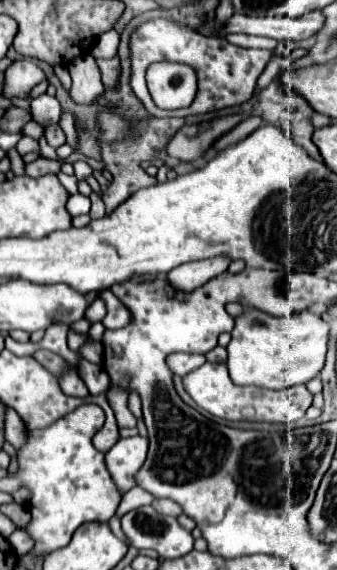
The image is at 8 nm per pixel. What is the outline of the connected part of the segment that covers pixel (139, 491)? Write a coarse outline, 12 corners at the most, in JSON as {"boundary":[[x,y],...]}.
{"boundary":[[143,488],[129,490],[117,508],[117,518],[153,502]]}

